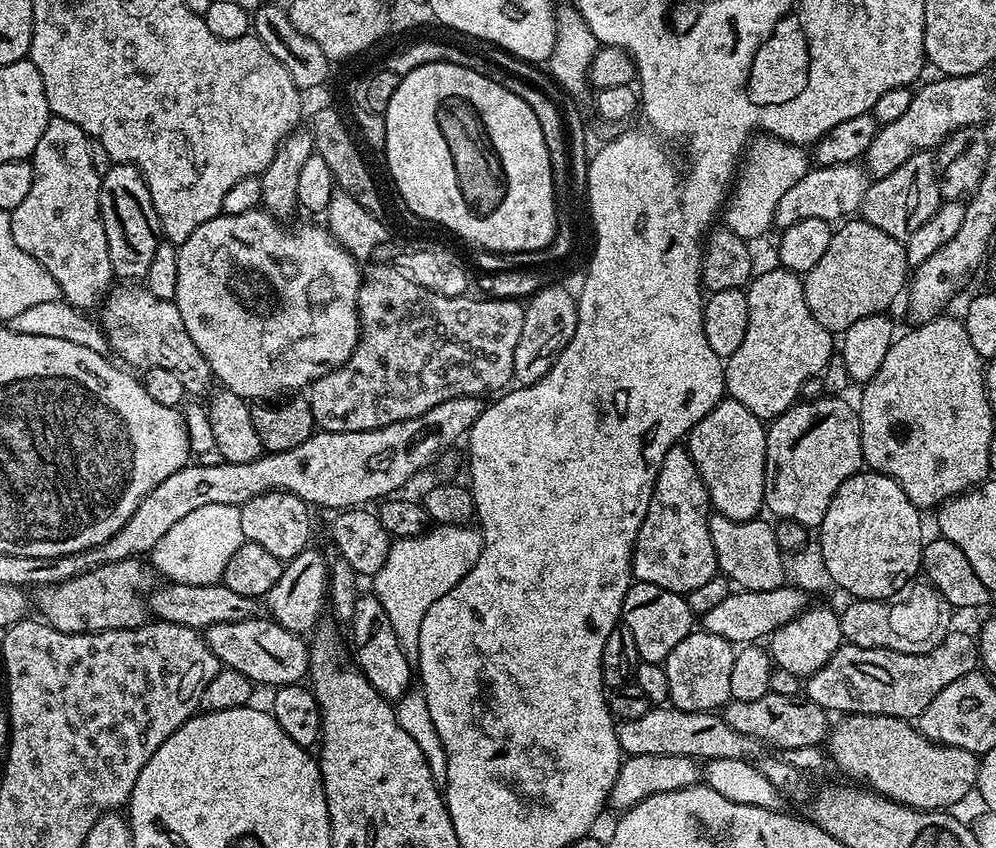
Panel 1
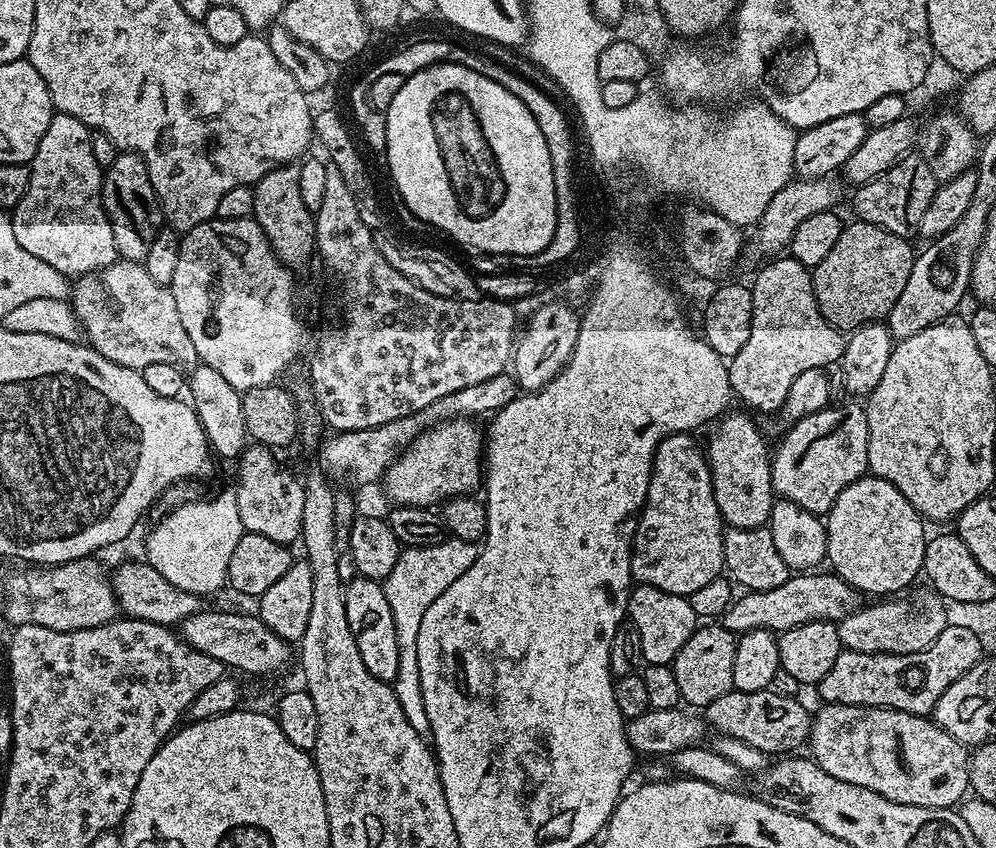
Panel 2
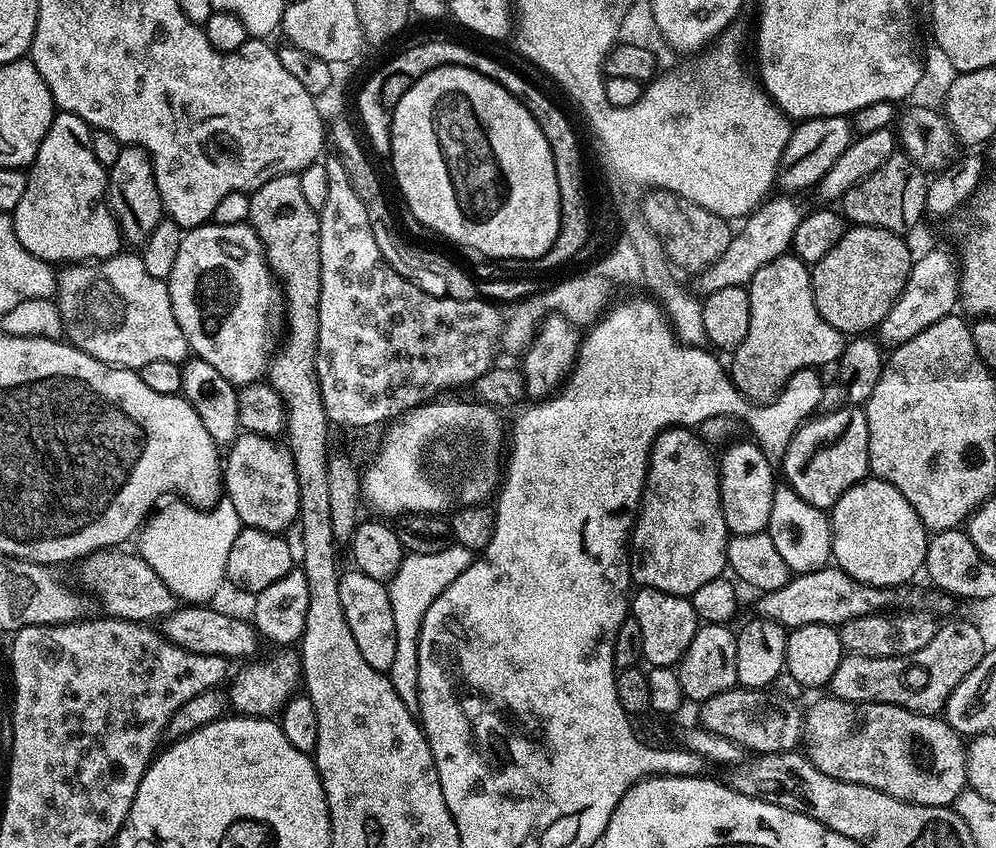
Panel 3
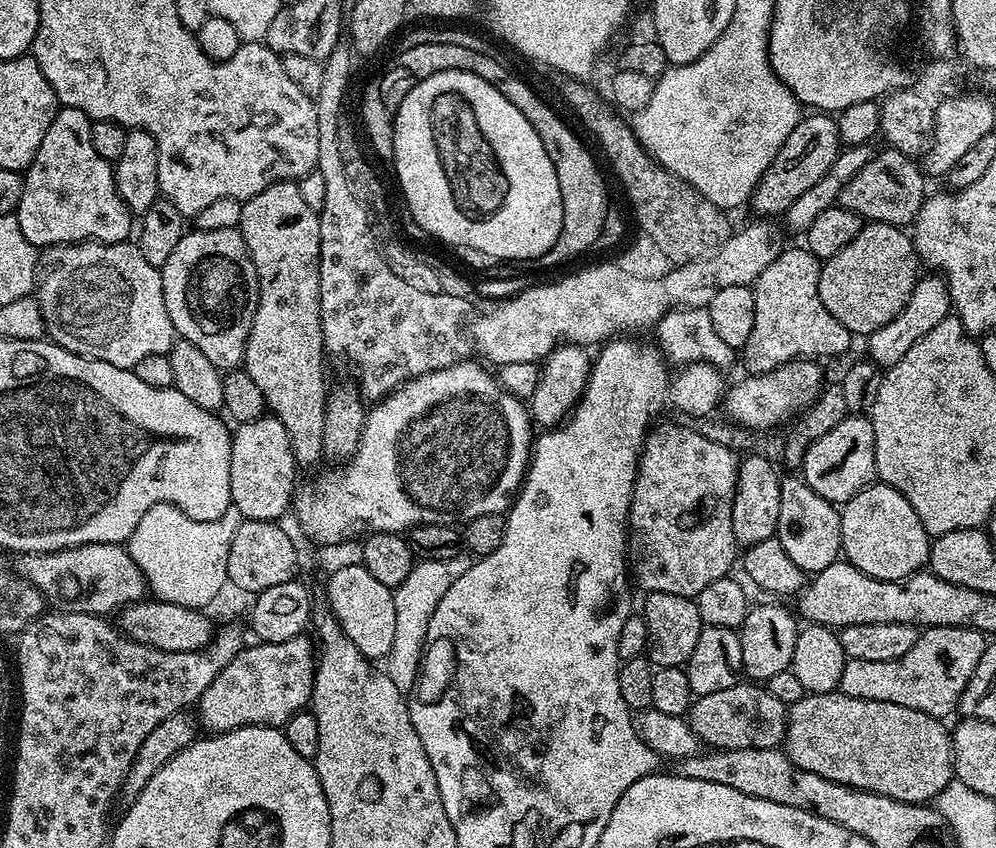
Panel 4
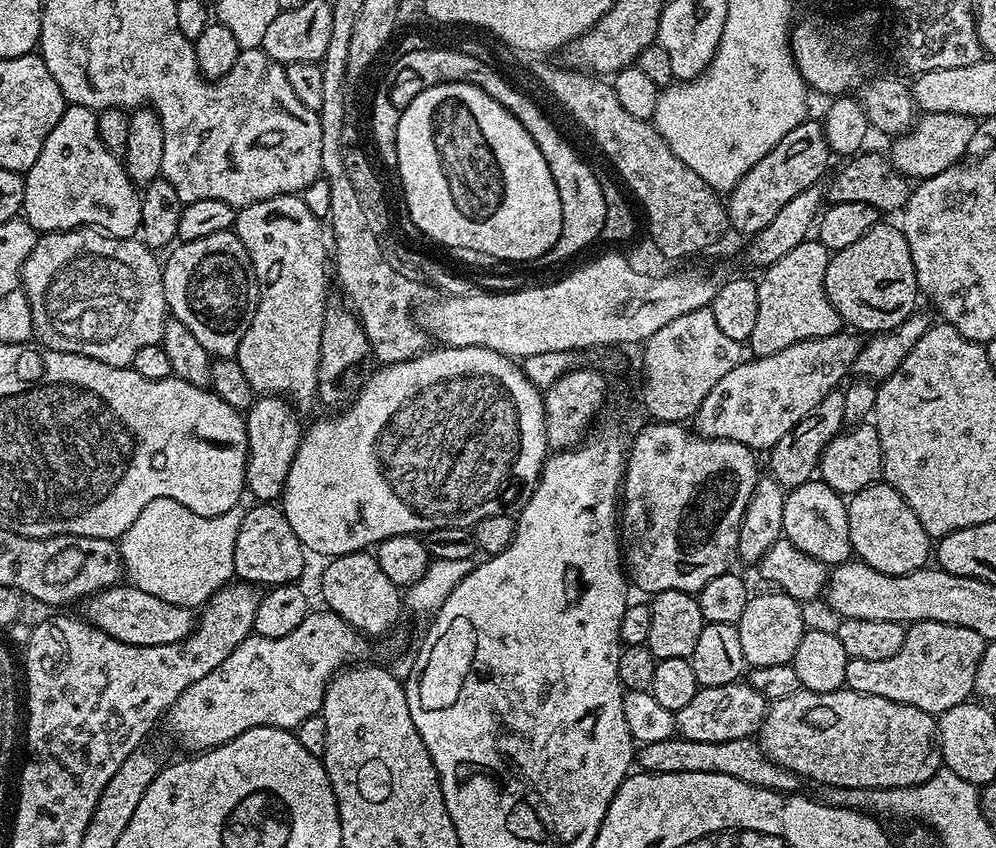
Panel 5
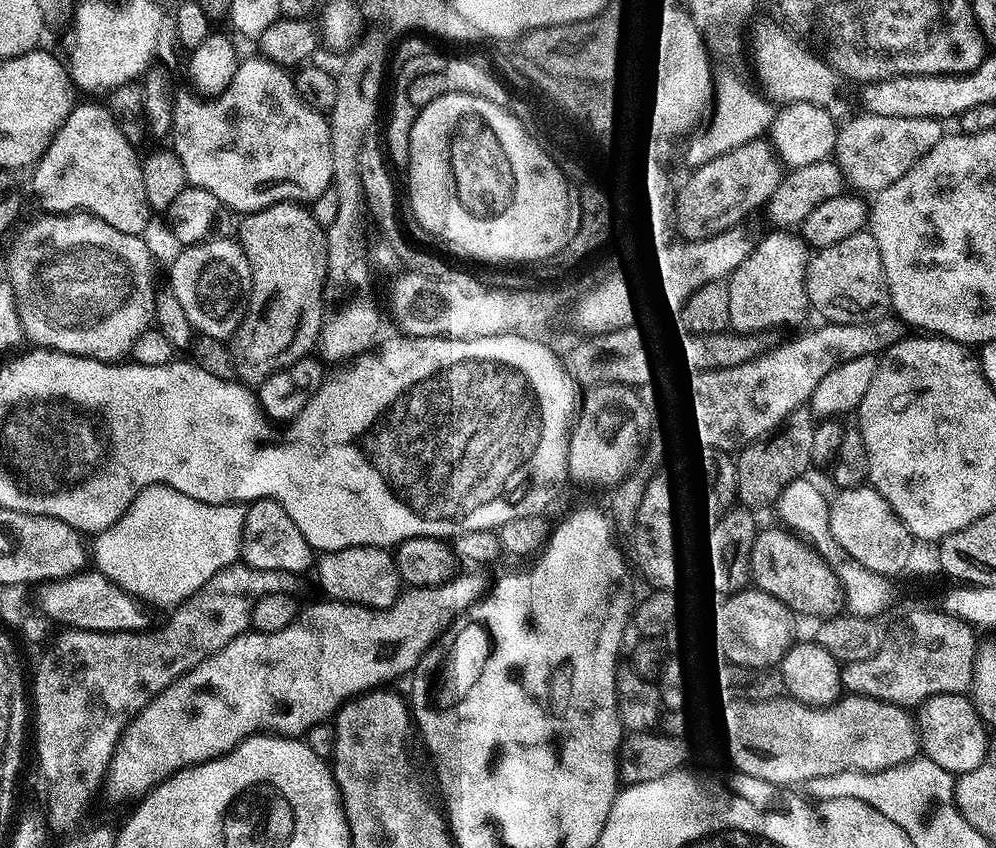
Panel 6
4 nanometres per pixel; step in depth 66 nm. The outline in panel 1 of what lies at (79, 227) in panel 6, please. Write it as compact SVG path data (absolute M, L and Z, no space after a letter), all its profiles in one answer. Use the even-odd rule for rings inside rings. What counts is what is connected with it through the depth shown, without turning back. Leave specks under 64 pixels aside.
M116 286L107 293L106 303L99 309L98 320L108 338L109 349L113 353L116 351L125 365L133 364L128 365L133 369L174 370L191 395L192 392L196 396L202 395L204 391L207 393L213 387L214 377L206 358L198 346L194 346L194 338L186 334L186 322L182 322L178 306L170 300L154 299L144 286L120 287L124 288Z

